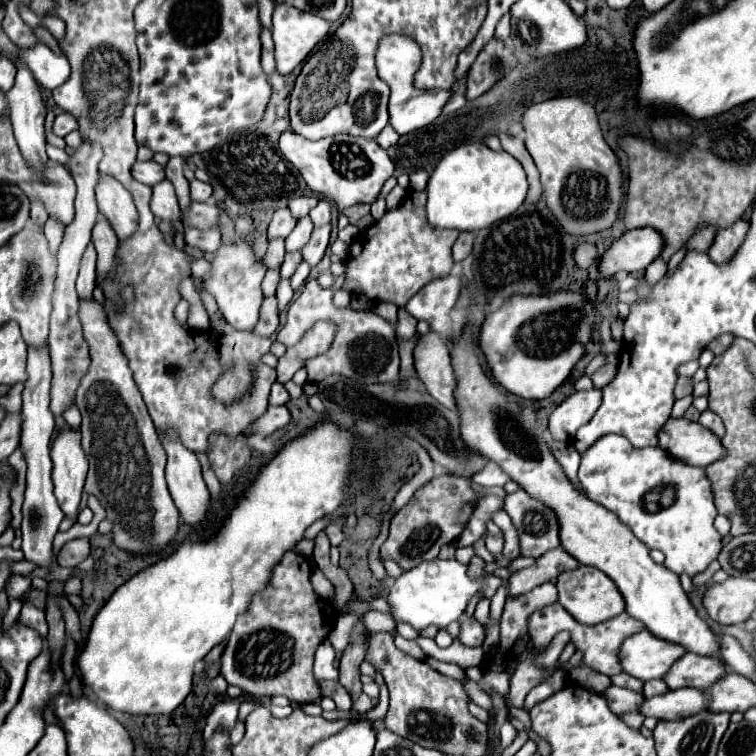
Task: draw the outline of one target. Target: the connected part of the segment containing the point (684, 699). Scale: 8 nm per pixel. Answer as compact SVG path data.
M675 689L663 695L645 699L639 705L641 715L655 719L679 719L707 709L707 695L699 689Z

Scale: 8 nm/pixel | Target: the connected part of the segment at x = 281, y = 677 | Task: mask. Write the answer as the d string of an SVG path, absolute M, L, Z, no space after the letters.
M287 551L271 569L267 587L251 597L249 609L237 619L229 643L221 655L221 675L229 685L237 685L251 695L287 695L297 705L315 701L319 697L319 685L313 677L313 655L335 625L335 607L313 591L309 575L309 561L293 551Z

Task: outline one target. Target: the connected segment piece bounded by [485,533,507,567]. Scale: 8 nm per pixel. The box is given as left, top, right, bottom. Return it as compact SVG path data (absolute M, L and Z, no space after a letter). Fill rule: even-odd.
M499 533L499 535L487 535L485 537L485 545L495 555L495 561L501 567L505 567L507 565L507 559L503 559L503 555L501 555L501 549L503 549L503 533Z

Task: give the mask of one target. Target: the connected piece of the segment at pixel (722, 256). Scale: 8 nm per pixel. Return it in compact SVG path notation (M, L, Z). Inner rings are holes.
M743 219L735 221L735 223L733 223L731 227L727 227L727 229L721 229L721 231L715 235L713 245L709 247L709 257L711 257L715 263L725 263L725 261L737 251L737 247L743 243L747 229L749 229L749 223L743 221Z

